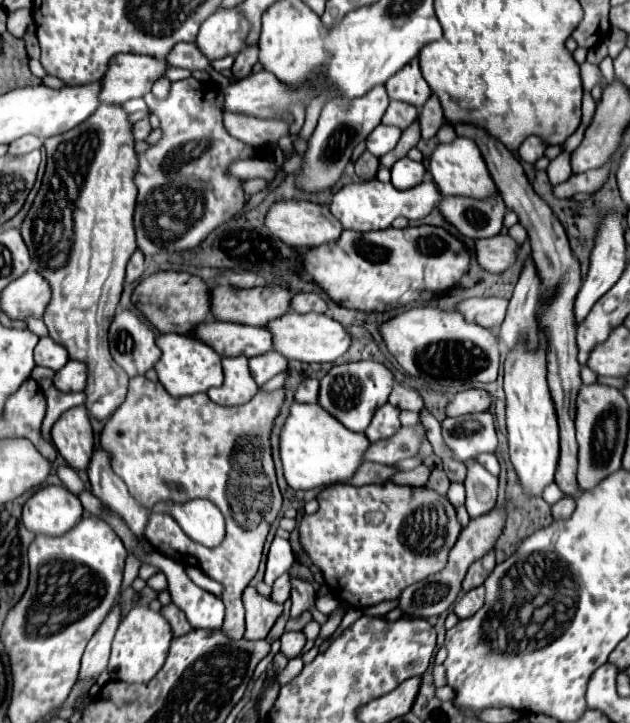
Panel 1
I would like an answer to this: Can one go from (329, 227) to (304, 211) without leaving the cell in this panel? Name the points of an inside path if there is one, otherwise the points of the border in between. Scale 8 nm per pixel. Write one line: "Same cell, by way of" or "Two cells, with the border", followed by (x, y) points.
Same cell, by way of (315, 219)

